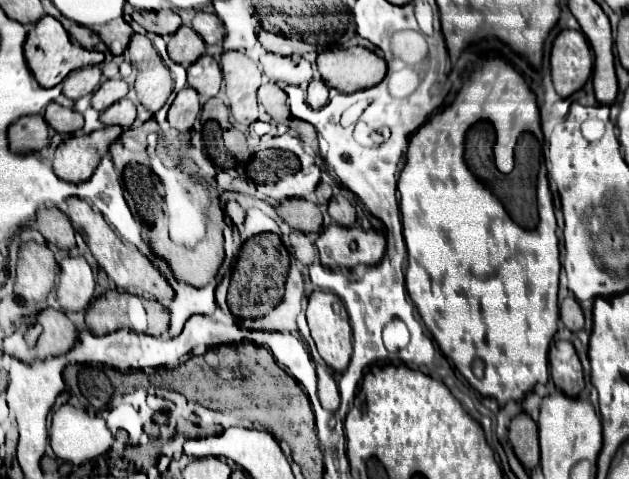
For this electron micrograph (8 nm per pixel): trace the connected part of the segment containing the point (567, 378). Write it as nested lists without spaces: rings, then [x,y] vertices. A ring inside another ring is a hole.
[[[569,341],[551,343],[549,365],[557,389],[561,389],[565,395],[579,395],[583,391],[583,369]]]

